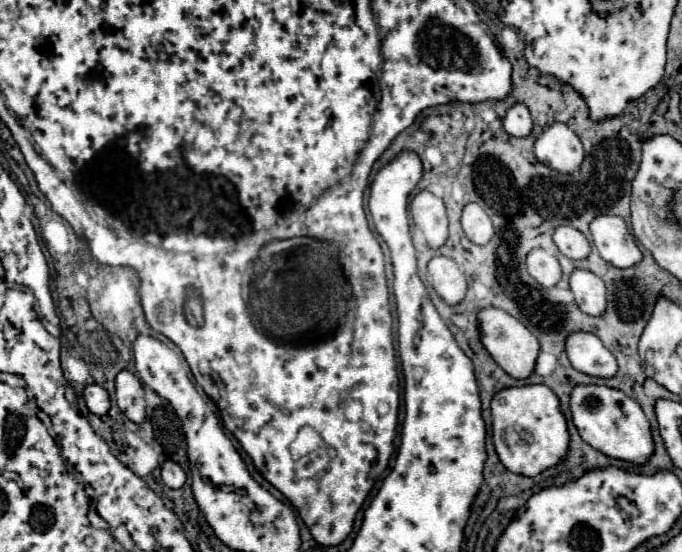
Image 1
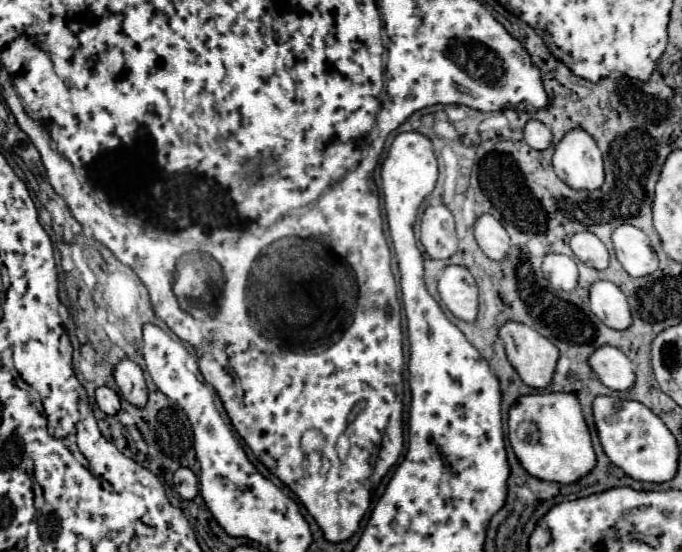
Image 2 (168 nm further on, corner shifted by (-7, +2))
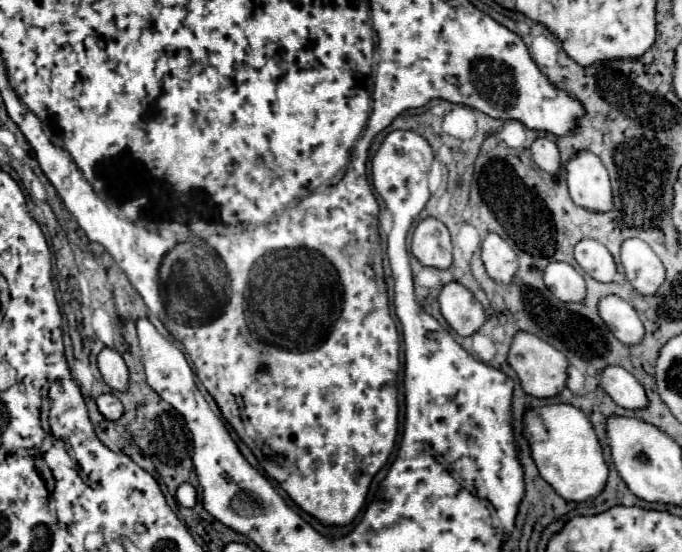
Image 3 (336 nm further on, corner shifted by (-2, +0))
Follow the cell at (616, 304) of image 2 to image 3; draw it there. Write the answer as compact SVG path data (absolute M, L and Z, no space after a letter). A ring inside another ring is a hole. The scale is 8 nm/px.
M605 296L599 300L599 316L611 330L611 334L627 346L639 344L645 330L633 306L619 296Z

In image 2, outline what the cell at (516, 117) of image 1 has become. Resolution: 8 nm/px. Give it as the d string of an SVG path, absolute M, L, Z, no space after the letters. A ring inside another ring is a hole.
M530 120L524 126L524 140L534 148L534 150L546 150L552 144L552 132L538 120Z

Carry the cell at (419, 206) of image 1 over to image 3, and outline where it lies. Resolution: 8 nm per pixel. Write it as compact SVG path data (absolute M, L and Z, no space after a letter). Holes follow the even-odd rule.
M423 218L411 240L413 256L433 268L449 268L451 266L451 236L447 226L437 218Z

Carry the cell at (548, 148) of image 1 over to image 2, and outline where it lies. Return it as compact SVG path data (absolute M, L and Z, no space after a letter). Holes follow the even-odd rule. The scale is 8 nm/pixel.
M570 130L560 144L556 144L554 150L554 158L552 158L554 170L560 176L560 180L564 180L570 188L574 190L598 190L602 186L604 180L604 160L602 160L602 152L600 148L594 144L594 138L590 134L586 134L584 130Z

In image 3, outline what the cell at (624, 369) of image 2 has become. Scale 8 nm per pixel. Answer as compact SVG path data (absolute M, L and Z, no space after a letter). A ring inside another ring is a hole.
M605 366L601 370L601 388L613 398L615 404L627 410L637 410L647 406L647 396L643 386L621 366Z

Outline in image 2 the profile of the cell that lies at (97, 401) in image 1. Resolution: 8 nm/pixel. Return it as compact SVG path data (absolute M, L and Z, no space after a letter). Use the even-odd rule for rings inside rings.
M102 386L96 390L96 404L104 414L114 416L120 410L120 396L114 390Z

